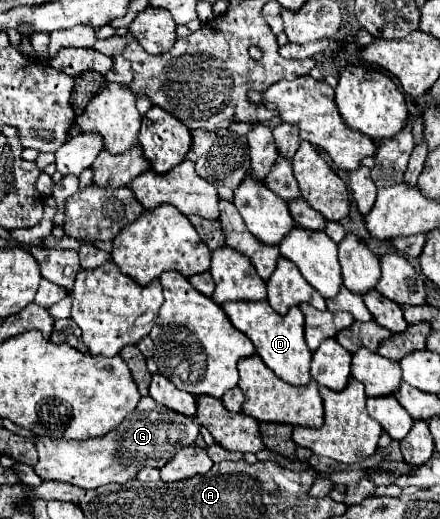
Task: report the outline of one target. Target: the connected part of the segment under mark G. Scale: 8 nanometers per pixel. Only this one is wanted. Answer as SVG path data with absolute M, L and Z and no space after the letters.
M141 397L135 411L125 417L125 421L101 437L91 437L87 441L65 441L65 439L39 439L39 463L33 467L41 479L57 479L83 489L95 489L107 483L127 483L137 475L141 467L161 469L179 449L193 445L199 437L201 425L195 417L175 413L161 407L151 397Z

